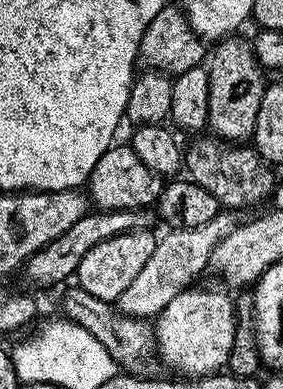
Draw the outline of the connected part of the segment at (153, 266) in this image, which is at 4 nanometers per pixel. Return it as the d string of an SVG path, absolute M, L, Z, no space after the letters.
M221 210L216 217L202 226L184 228L177 227L160 236L155 243L152 257L144 264L140 273L132 280L128 290L120 294L116 302L119 312L126 316L138 319L150 320L156 318L162 312L168 302L179 292L183 292L191 285L192 280L203 269L206 270L210 263L212 250L224 238L232 234L232 230L238 227L239 217L235 211Z

